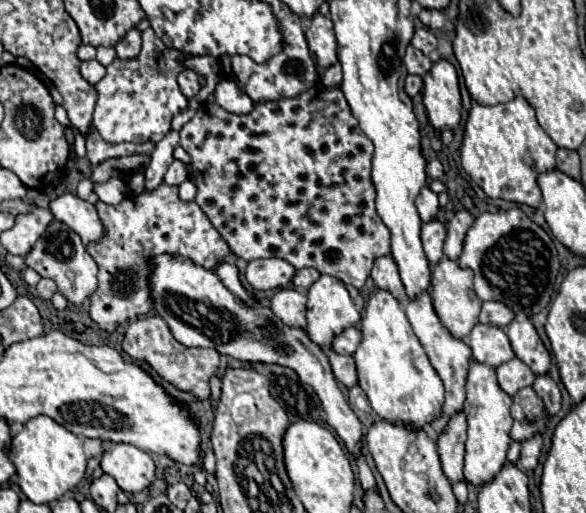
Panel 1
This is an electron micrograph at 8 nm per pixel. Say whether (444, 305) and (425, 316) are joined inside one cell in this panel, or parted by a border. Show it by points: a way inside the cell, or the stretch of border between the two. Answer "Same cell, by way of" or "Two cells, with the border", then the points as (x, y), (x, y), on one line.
Two cells, with the border (430, 291), (433, 306), (441, 324), (444, 324), (445, 328), (448, 328), (448, 331), (454, 337), (457, 337), (459, 340), (466, 340)

